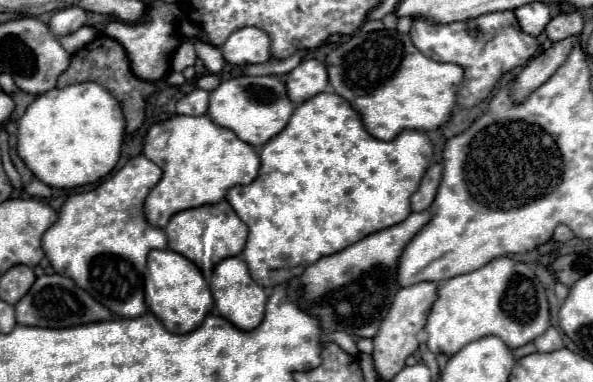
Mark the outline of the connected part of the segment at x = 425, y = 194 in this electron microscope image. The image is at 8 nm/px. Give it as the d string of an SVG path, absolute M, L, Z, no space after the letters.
M431 164L429 170L425 172L417 192L411 196L411 210L413 212L423 212L431 206L431 202L435 200L439 182L441 182L441 174L443 174L443 166L441 164Z

